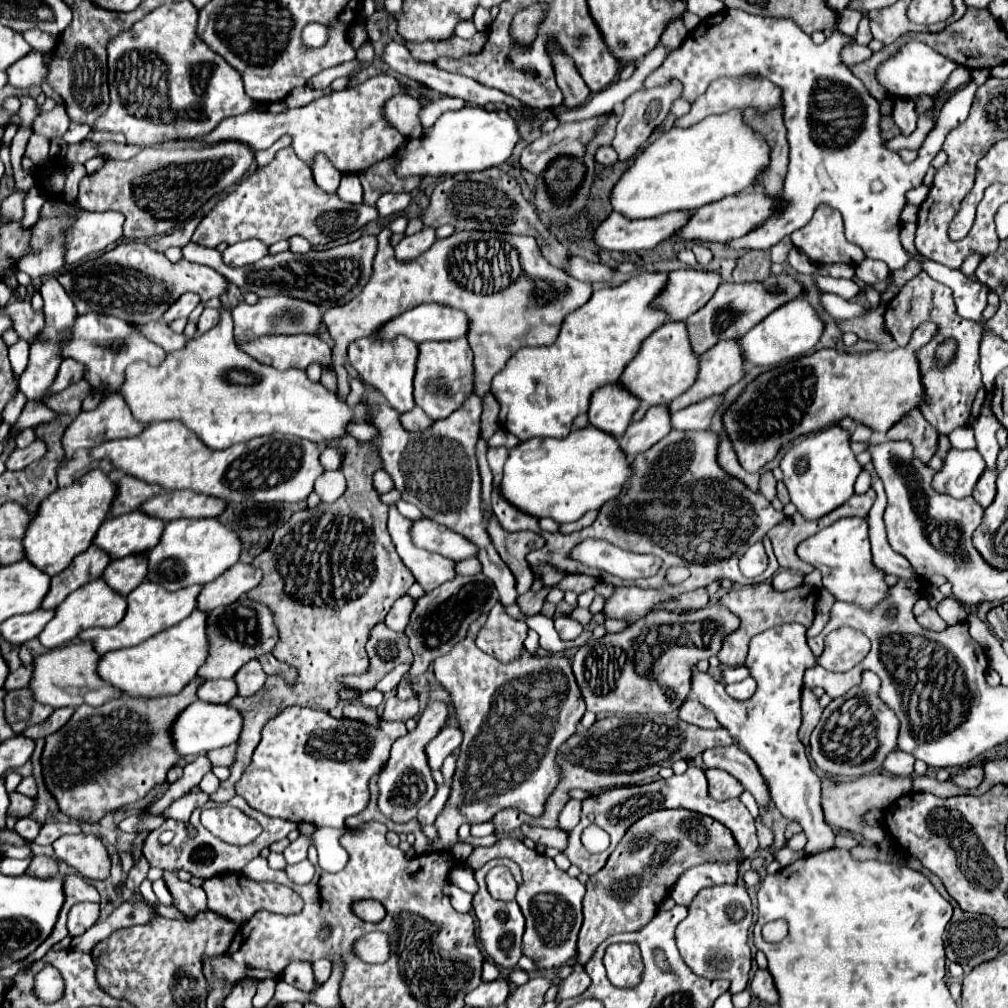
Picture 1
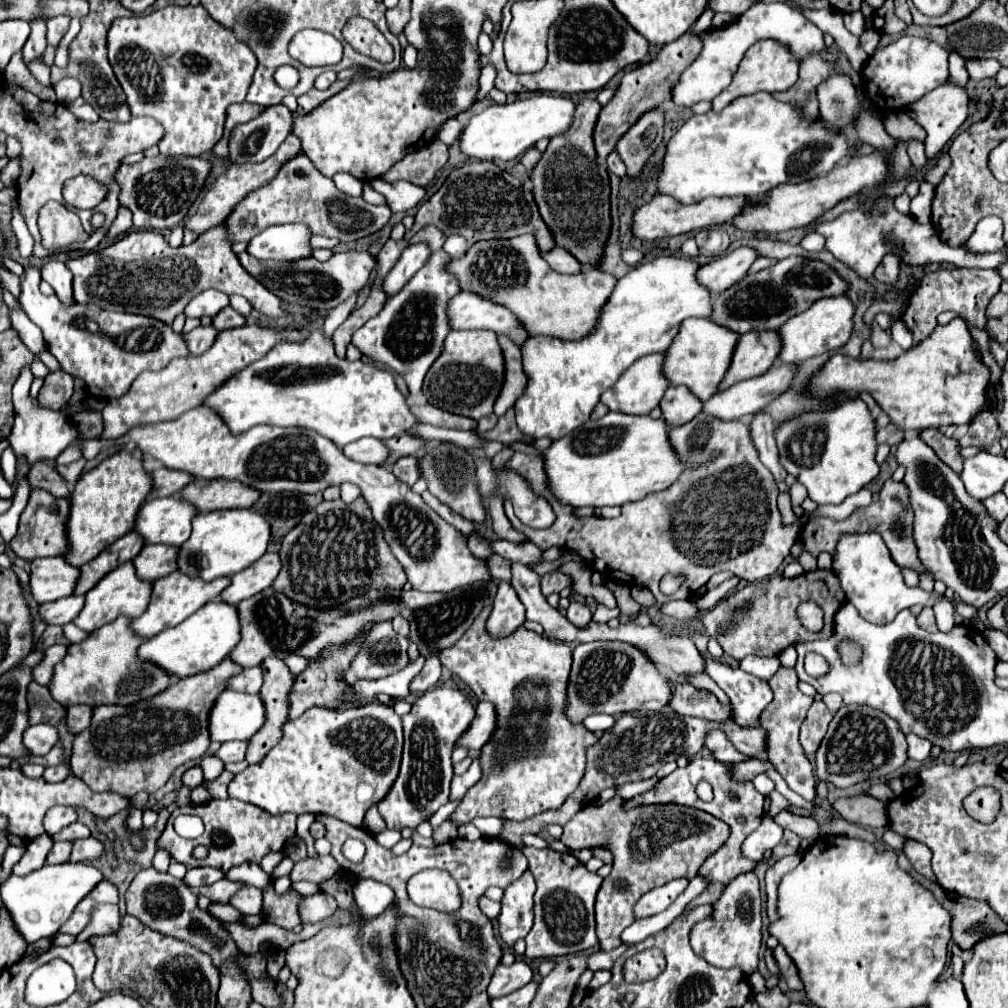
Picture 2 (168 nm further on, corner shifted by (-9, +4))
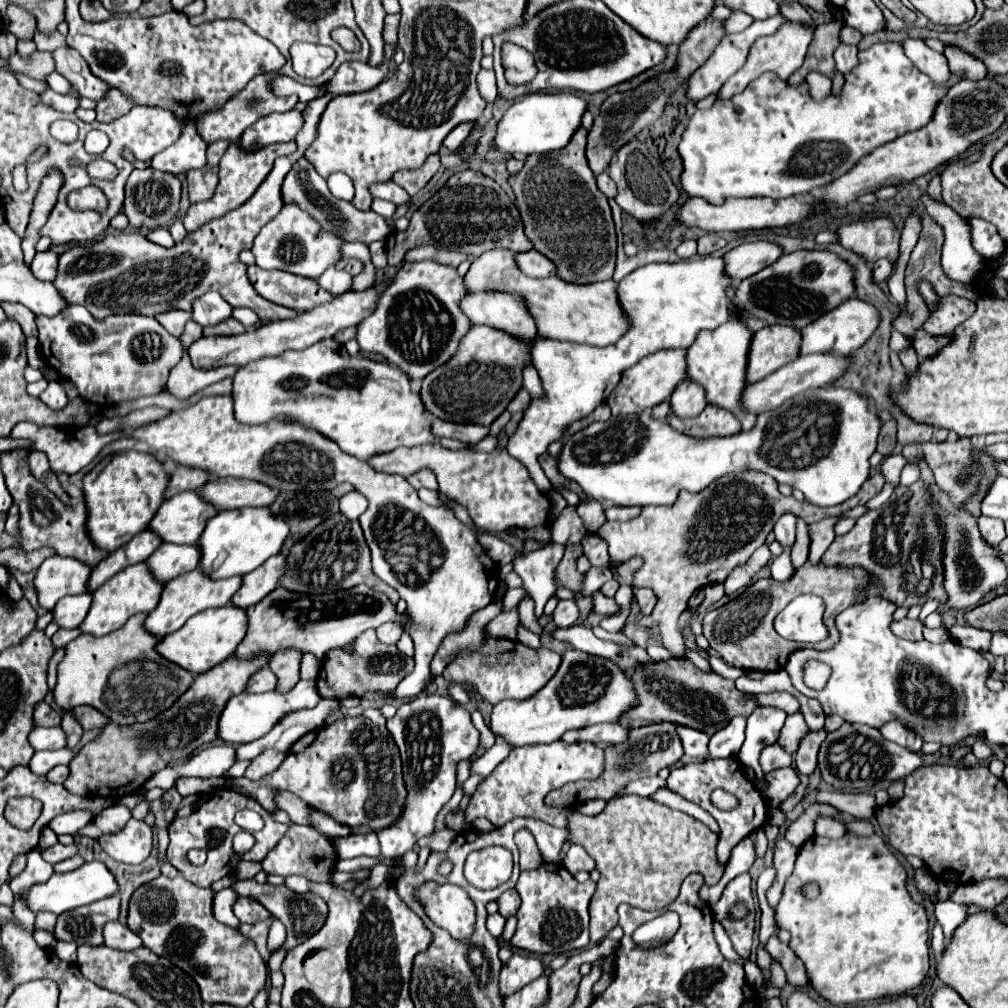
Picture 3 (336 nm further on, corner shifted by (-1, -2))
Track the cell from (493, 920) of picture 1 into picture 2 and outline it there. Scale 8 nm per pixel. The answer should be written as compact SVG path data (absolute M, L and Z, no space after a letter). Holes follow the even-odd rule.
M526 870L516 882L504 888L502 896L502 910L498 914L500 924L500 938L512 948L520 938L526 938L530 926L534 924L534 876ZM528 902L528 904L526 904Z

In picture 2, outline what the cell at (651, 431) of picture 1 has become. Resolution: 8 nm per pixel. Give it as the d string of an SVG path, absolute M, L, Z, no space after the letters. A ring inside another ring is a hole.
M670 386L664 392L660 406L662 406L662 420L666 422L668 428L690 422L702 410L702 402L684 386Z

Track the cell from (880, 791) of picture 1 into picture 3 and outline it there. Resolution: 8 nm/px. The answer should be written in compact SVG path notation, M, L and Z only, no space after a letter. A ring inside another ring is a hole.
M916 870L916 884L918 884L918 890L926 892L932 902L936 900L934 898L936 896L936 880L934 880L934 876L926 874L924 870Z

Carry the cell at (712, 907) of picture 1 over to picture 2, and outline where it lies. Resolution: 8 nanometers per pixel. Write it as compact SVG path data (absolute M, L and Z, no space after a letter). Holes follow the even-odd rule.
M754 872L740 874L730 880L720 894L720 898L712 904L712 916L696 922L690 930L692 950L704 958L708 964L718 968L740 968L746 978L750 978L758 970L758 954L760 954L760 886Z

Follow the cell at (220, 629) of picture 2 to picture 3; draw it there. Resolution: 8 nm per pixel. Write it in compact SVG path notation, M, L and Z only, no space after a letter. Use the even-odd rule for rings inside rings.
M228 604L226 608L214 608L214 610L200 612L198 616L192 616L178 632L162 638L162 642L156 646L156 650L164 658L172 660L174 664L182 666L184 670L188 670L196 676L200 672L214 668L216 664L224 662L226 658L230 658L234 654L236 646L242 642L246 628L248 628L246 610L238 608L234 604Z

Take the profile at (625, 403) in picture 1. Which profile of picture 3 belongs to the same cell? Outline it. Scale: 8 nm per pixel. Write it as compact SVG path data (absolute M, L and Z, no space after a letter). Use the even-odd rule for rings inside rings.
M686 348L654 352L646 358L642 358L638 364L634 364L632 368L628 368L622 374L622 380L618 382L618 386L608 396L606 402L612 408L612 416L642 412L646 408L654 408L656 404L666 400L682 380L686 380Z

